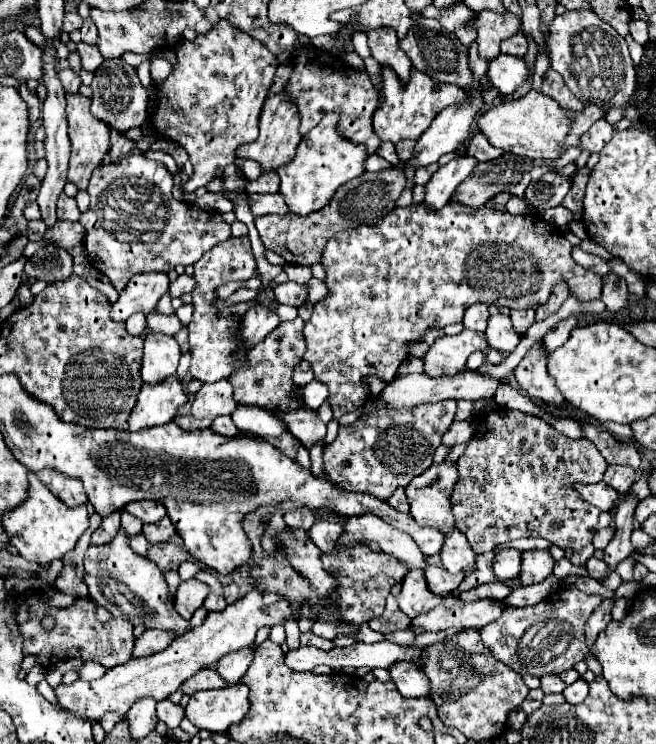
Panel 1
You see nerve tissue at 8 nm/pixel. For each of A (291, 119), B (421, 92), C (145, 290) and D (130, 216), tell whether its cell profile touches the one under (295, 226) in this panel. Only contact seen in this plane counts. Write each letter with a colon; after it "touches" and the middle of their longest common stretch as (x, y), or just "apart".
A: apart
B: apart
C: apart
D: apart

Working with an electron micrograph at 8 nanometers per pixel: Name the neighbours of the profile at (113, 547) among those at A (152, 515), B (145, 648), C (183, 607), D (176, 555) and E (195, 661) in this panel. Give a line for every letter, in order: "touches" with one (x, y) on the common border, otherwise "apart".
A: apart
B: touches (163, 629)
C: touches (177, 611)
D: touches (154, 563)
E: touches (183, 633)

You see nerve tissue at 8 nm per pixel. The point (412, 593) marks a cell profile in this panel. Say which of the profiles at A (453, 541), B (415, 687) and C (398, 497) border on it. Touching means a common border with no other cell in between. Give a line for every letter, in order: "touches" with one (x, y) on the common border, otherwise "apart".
A: apart
B: apart
C: apart

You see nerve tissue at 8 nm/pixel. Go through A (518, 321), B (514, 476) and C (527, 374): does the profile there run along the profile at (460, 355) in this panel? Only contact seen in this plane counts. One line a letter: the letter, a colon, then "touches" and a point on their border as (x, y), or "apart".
A: apart
B: apart
C: apart

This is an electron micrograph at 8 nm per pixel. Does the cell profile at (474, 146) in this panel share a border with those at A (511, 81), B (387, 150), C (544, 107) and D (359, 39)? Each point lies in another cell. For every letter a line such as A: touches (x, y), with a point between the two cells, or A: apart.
A: apart
B: apart
C: touches (490, 143)
D: apart

